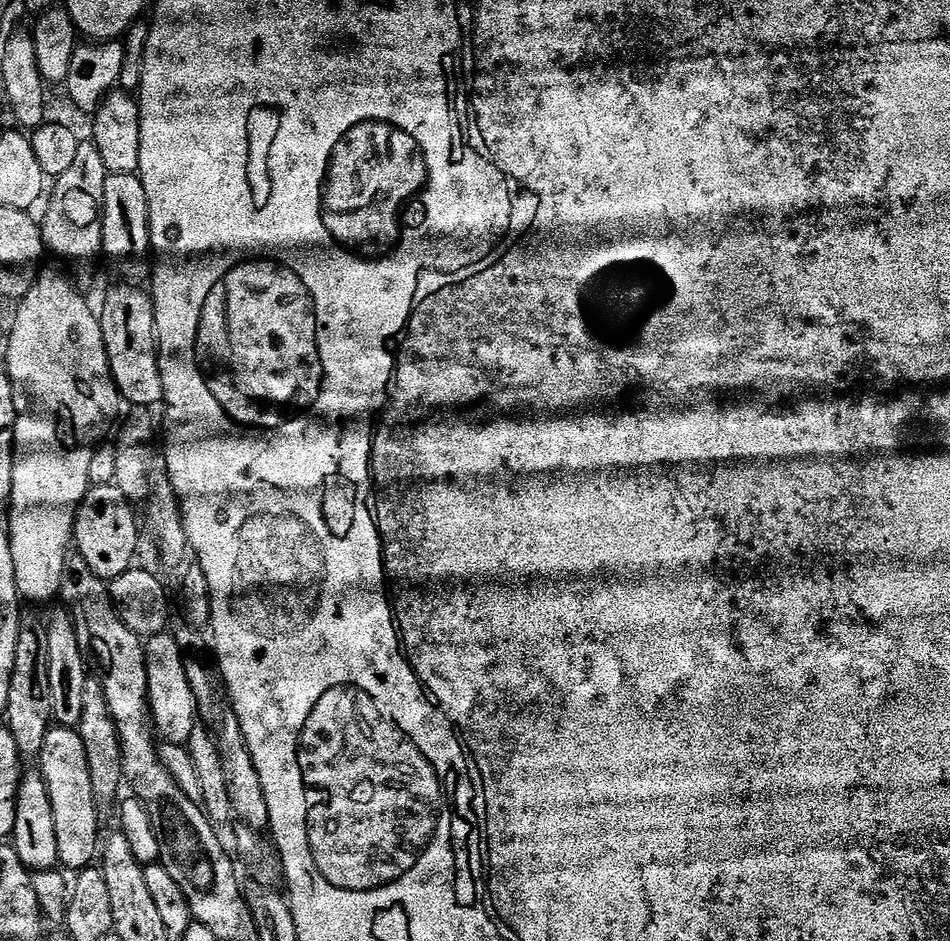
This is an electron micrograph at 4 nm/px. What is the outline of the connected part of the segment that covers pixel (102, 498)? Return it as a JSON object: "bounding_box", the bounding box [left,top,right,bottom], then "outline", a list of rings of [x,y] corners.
{"bounding_box":[74,483,140,582],"outline":[[[115,483],[97,484],[89,487],[80,509],[76,511],[74,548],[86,560],[86,566],[106,582],[118,578],[128,568],[133,567],[136,543],[140,532],[136,529],[136,518],[132,514],[133,505],[116,488]]]}

